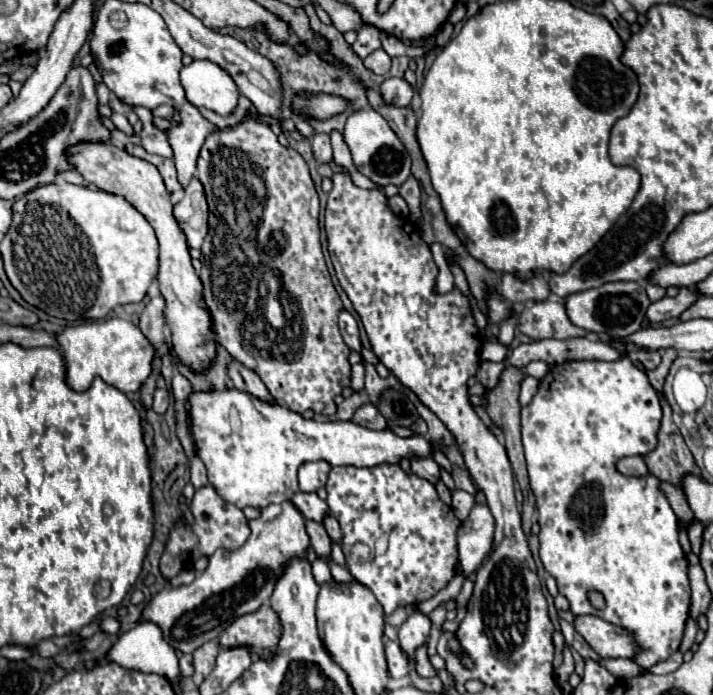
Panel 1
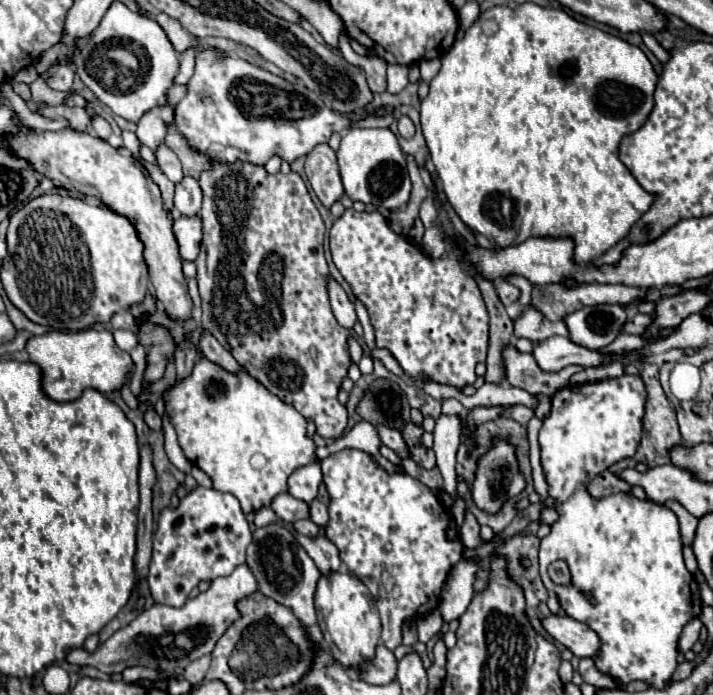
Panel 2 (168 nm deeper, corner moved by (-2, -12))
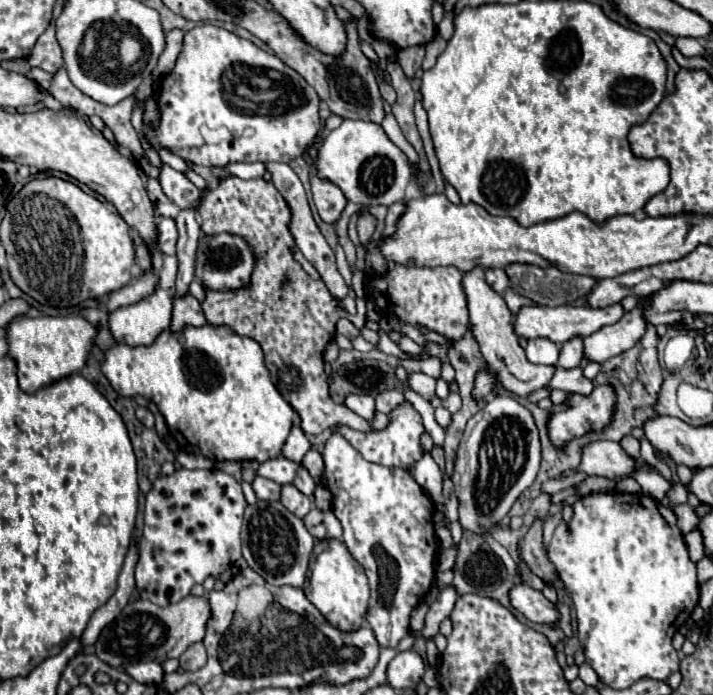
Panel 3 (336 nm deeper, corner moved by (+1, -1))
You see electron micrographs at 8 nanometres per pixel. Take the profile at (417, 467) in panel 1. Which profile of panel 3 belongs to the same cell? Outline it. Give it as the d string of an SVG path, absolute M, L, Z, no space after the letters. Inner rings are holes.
M347 395L345 397L345 407L349 407L351 411L355 411L357 415L361 415L363 419L371 421L373 413L375 413L375 401L371 395Z

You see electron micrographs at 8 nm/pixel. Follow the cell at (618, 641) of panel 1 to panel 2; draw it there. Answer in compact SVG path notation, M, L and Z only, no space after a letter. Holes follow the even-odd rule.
M550 616L544 618L542 624L554 640L564 644L578 658L594 658L598 656L598 648L602 648L598 634L570 616Z

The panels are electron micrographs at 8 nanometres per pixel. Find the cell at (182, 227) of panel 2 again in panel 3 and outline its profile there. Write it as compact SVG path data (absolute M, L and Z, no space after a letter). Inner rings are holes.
M161 219L157 223L157 239L155 239L155 249L159 253L175 253L175 243L177 243L177 227L173 219Z

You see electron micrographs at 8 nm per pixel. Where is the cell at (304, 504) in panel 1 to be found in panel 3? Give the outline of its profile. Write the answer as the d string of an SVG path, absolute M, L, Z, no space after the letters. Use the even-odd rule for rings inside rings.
M255 477L253 483L251 483L257 499L265 499L265 501L277 501L279 499L279 485L271 479L265 479L265 477Z

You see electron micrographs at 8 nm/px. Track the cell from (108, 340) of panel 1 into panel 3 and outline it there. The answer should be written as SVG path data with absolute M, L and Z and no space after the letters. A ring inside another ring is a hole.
M67 314L63 316L47 316L40 317L15 317L9 321L7 325L7 343L9 343L9 357L17 363L17 379L19 379L19 387L25 393L35 393L39 387L45 387L61 377L79 373L87 361L87 355L91 351L93 345L93 337L95 337L95 327L91 323L87 323L83 317L77 314Z

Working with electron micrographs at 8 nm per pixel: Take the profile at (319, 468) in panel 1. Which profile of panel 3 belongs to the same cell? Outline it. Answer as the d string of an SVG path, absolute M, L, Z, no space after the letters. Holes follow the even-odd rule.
M277 457L277 459L261 463L259 469L257 469L257 475L267 477L267 479L279 483L279 485L285 485L285 483L293 483L297 467L299 467L299 463L293 463L289 459Z

